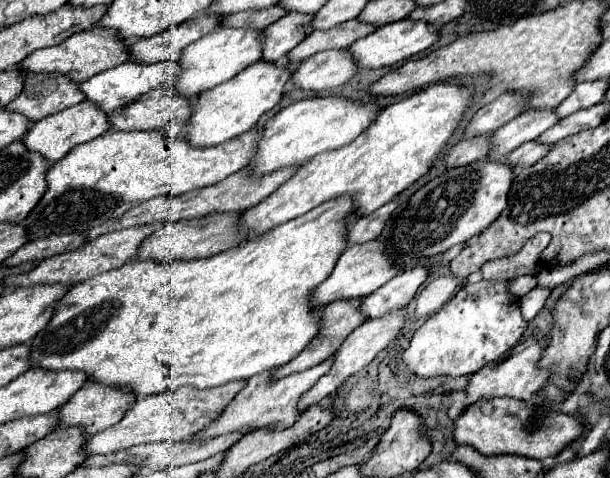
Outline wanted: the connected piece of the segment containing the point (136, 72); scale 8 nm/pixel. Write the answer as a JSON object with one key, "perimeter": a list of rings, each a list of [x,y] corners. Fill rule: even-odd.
{"perimeter":[[[157,62],[157,64],[151,64],[151,66],[145,66],[141,68],[141,64],[119,64],[115,68],[109,68],[105,72],[99,72],[95,74],[93,78],[85,80],[83,84],[79,84],[79,90],[85,94],[85,100],[95,104],[101,112],[109,114],[113,108],[117,106],[123,106],[123,104],[129,104],[129,100],[135,100],[137,96],[165,84],[165,80],[173,80],[173,76],[177,74],[177,62]]]}

